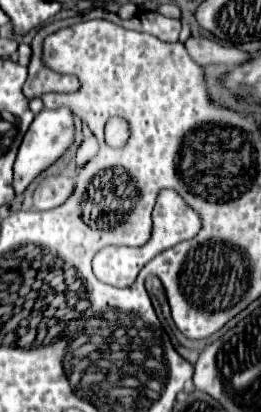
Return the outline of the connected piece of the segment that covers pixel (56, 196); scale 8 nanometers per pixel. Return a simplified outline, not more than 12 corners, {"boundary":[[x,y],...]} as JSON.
{"boundary":[[47,176],[33,194],[35,210],[61,206],[73,190],[73,180]]}

